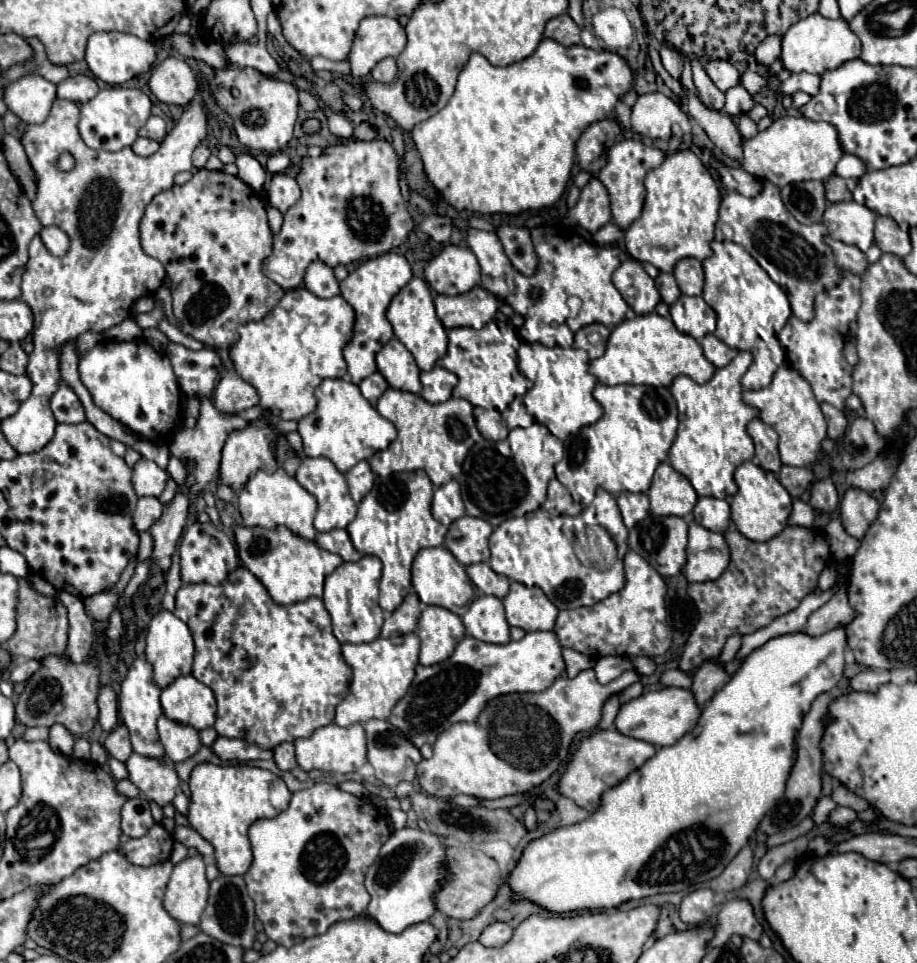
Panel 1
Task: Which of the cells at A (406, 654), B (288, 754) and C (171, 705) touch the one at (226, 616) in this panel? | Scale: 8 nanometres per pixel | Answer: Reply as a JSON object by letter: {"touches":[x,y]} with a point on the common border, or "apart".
{"A":{"touches":[349,683]},"B":{"touches":[282,742]},"C":{"touches":[212,693]}}

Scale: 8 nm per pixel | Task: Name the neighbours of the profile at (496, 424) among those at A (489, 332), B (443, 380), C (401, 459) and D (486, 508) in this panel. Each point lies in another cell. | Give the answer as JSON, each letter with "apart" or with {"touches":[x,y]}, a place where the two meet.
{"A":{"touches":[488,408]},"B":"apart","C":{"touches":[475,423]},"D":{"touches":[493,440]}}

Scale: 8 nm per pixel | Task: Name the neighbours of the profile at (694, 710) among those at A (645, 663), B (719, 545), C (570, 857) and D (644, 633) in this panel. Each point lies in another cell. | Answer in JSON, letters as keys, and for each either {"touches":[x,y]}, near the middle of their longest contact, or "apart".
{"A":"apart","B":"apart","C":{"touches":[685,733]},"D":"apart"}

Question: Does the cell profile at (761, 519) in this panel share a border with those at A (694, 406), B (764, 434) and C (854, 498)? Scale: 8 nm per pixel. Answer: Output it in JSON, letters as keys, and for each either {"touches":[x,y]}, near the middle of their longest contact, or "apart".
{"A":{"touches":[734,478]},"B":{"touches":[763,468]},"C":"apart"}

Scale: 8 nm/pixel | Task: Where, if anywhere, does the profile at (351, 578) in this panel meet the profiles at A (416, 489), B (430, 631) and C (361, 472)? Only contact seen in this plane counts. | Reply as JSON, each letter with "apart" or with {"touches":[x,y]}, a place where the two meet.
{"A":{"touches":[379,579]},"B":"apart","C":"apart"}

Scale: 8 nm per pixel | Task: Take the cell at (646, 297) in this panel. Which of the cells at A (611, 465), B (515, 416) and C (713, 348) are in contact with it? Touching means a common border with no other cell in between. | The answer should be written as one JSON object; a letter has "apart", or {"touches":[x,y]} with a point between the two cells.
{"A":"apart","B":"apart","C":"apart"}

